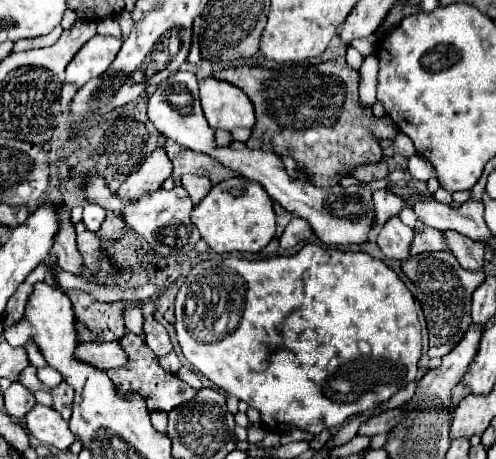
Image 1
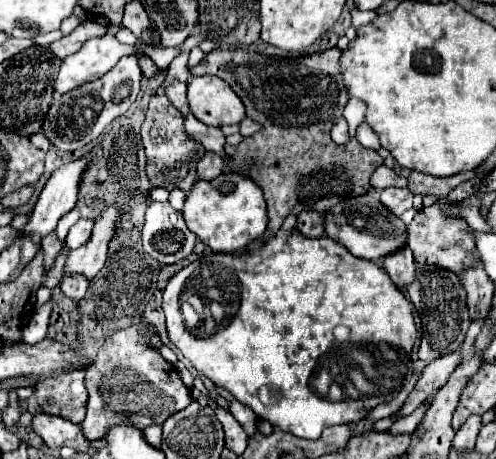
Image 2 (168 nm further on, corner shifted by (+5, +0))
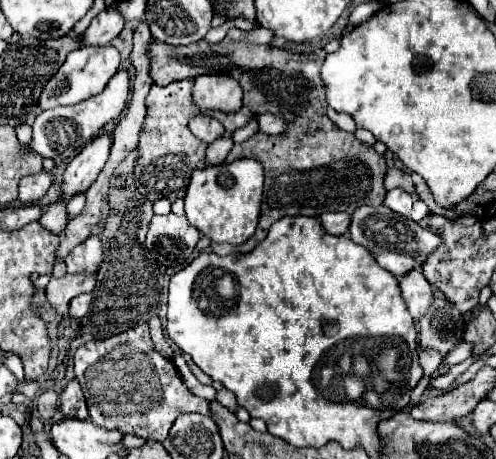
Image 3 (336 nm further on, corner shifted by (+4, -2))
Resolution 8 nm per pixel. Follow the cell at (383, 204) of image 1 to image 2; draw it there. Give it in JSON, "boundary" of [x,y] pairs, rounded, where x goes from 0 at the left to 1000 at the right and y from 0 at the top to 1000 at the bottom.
{"boundary":[[[786,407],[766,418],[766,436],[778,453],[786,453],[786,462],[806,473],[815,458],[833,451],[833,425],[823,410]]]}

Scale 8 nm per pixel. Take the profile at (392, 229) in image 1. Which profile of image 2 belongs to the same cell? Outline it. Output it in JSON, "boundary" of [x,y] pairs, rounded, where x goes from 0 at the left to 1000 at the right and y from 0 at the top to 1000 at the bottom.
{"boundary":[[[810,540],[810,549],[794,549],[794,558],[778,558],[766,566],[766,580],[782,593],[782,601],[790,606],[790,614],[798,623],[819,623],[827,619],[827,610],[835,610],[835,562],[827,540]]]}

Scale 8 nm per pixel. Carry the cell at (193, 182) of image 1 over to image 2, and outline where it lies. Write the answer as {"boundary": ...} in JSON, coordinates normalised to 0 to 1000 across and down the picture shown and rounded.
{"boundary":[[[415,331],[411,344],[395,362],[395,375],[399,375],[403,392],[431,392],[435,383],[444,383],[452,375],[452,353],[440,336]]]}

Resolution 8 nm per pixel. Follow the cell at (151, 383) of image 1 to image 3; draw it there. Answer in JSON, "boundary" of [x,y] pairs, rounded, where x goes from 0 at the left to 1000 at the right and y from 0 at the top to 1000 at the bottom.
{"boundary":[[[280,706],[216,741],[171,745],[151,767],[151,824],[171,854],[179,915],[196,928],[240,932],[248,946],[272,946],[329,963],[349,919],[369,902],[421,902],[421,876],[389,863],[369,837],[353,793],[308,763],[300,706]]]}

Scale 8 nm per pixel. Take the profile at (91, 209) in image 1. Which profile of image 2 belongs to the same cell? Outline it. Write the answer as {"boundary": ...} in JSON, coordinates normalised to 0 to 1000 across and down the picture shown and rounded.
{"boundary":[[[161,475],[137,505],[137,519],[133,519],[133,536],[141,545],[165,536],[177,519],[181,519],[181,505],[185,505],[185,479],[177,475]]]}

